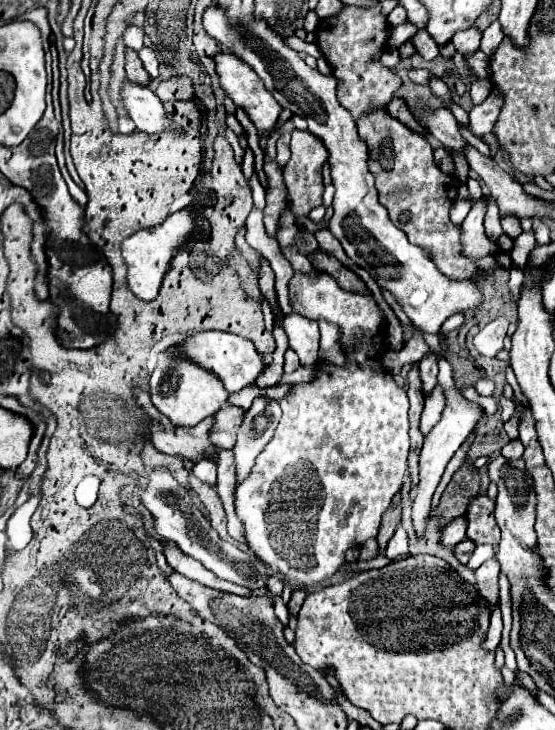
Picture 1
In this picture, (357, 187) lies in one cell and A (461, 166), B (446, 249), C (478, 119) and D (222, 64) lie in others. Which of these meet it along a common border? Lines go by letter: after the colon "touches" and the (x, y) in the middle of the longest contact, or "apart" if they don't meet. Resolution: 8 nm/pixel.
A: apart
B: touches (389, 217)
C: apart
D: touches (257, 76)

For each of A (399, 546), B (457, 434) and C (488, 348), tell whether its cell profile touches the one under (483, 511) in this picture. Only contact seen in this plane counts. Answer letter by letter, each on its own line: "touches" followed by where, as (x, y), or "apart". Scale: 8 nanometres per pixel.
A: apart
B: apart
C: apart

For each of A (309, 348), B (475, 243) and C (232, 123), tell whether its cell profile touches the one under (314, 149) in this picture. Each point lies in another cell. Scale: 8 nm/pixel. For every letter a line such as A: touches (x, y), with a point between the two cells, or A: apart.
A: apart
B: apart
C: apart

